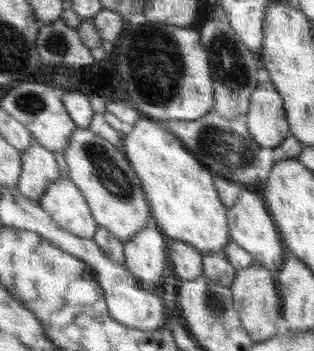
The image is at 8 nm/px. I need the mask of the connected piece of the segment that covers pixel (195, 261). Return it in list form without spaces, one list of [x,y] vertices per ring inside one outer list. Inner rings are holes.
[[[170,239],[170,258],[180,280],[194,280],[203,275],[202,255],[191,245]]]

